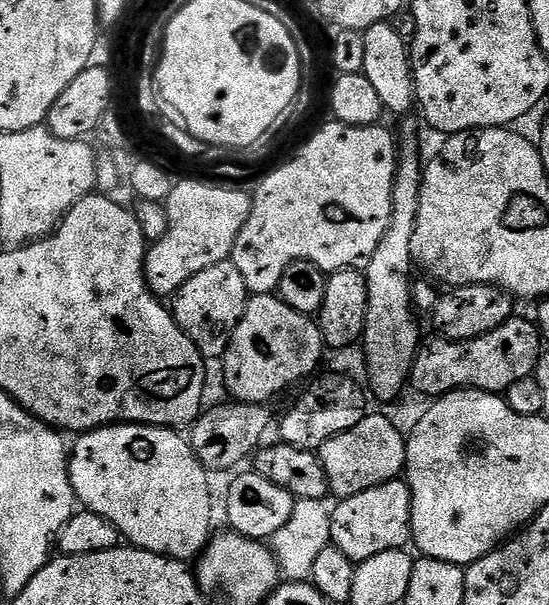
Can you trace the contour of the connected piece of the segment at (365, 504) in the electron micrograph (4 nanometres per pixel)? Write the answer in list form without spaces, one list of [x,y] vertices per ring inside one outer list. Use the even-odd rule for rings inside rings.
[[[397,478],[382,486],[370,486],[362,494],[343,497],[337,508],[331,509],[331,547],[342,550],[346,558],[359,562],[374,558],[374,554],[386,554],[386,550],[404,550],[412,539],[412,495],[408,481]]]

